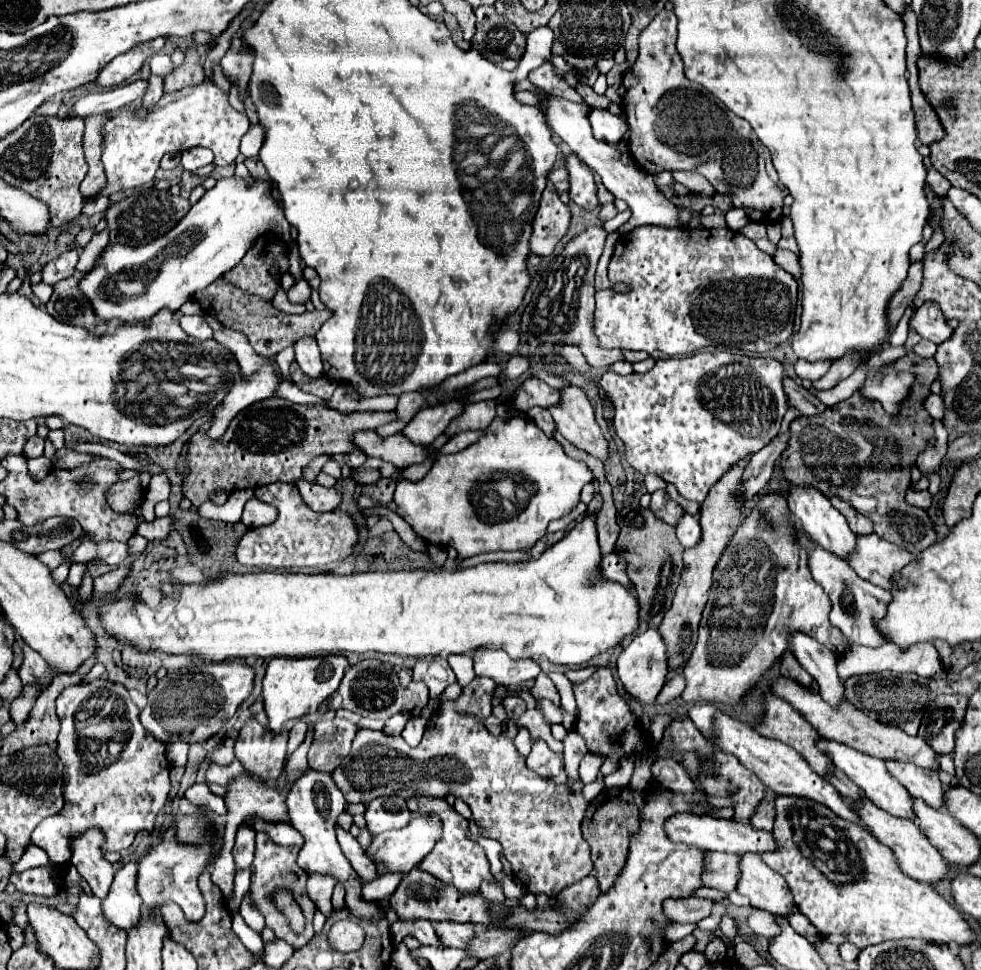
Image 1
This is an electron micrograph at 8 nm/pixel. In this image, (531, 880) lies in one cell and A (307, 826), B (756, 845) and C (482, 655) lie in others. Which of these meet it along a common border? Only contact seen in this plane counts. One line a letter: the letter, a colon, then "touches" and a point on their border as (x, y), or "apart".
A: touches (338, 788)
B: apart
C: touches (489, 677)

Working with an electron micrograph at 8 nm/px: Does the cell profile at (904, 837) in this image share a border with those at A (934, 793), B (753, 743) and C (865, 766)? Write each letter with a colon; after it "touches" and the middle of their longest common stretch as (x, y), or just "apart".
A: apart
B: touches (855, 813)
C: touches (885, 810)

